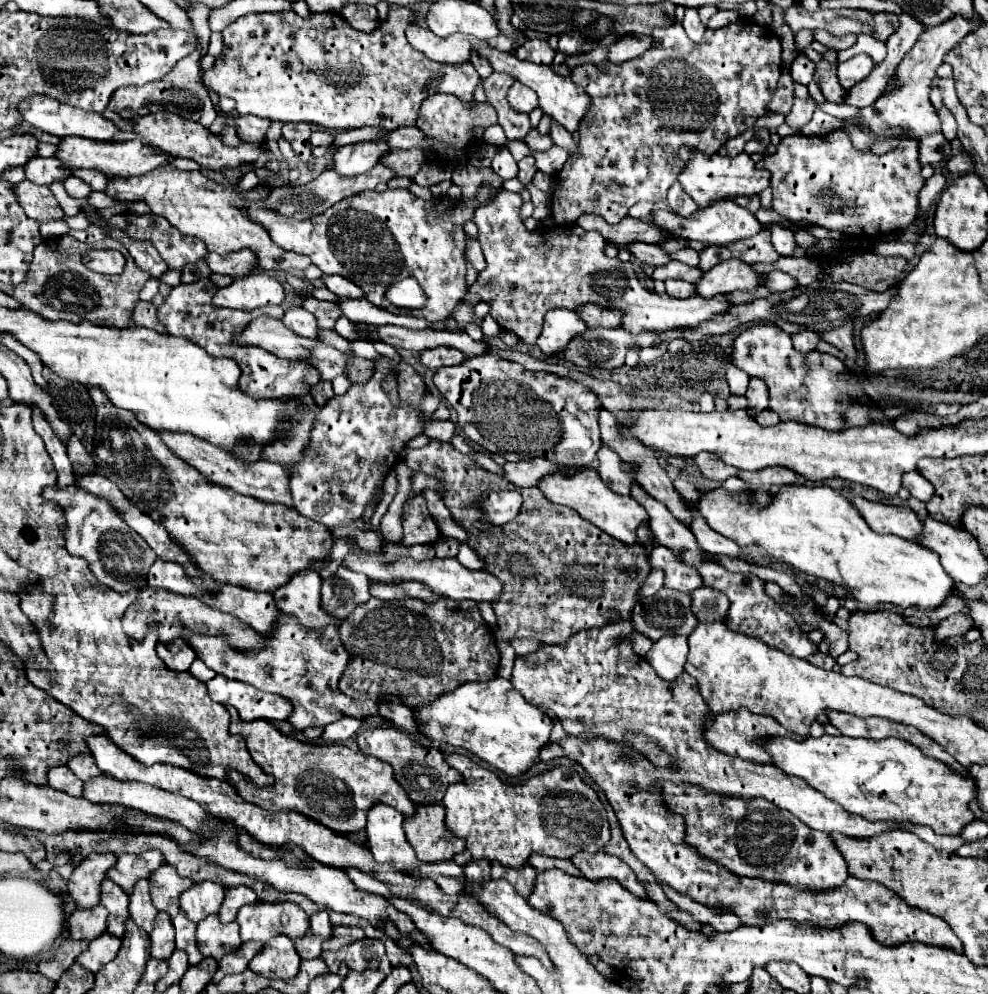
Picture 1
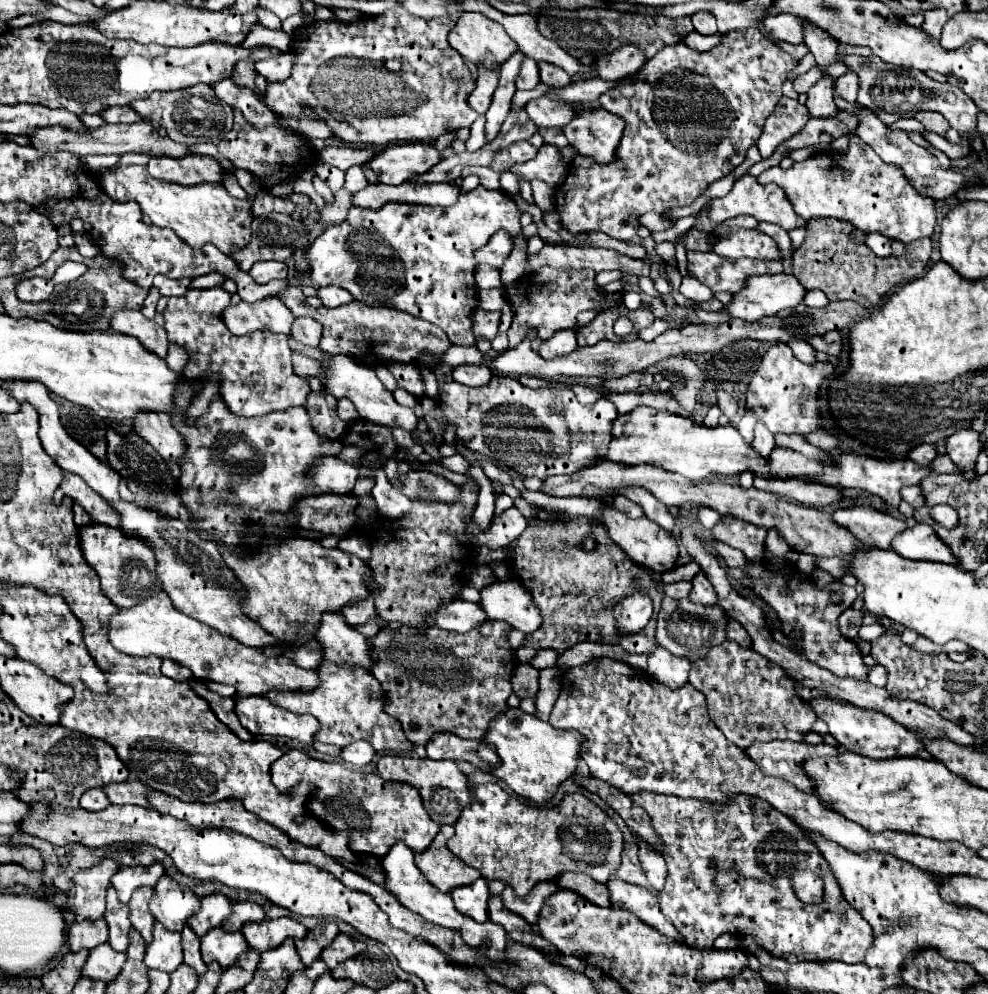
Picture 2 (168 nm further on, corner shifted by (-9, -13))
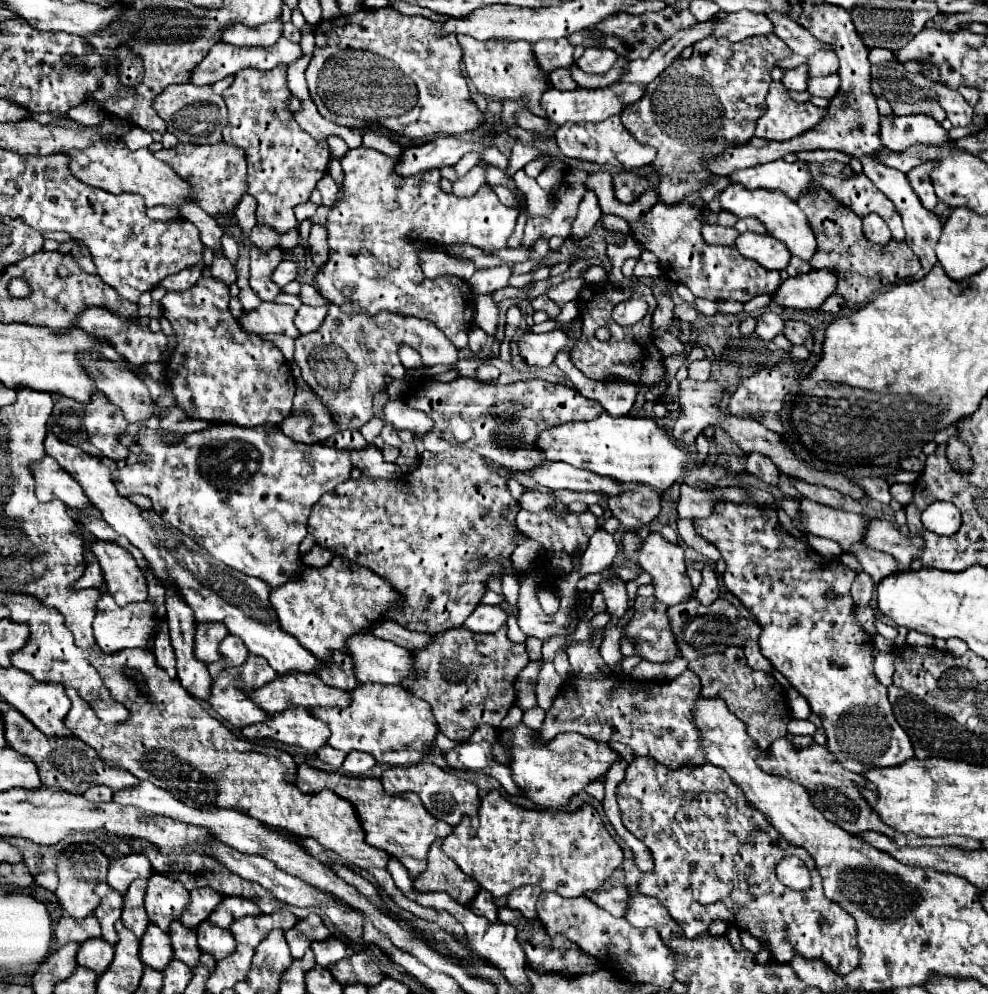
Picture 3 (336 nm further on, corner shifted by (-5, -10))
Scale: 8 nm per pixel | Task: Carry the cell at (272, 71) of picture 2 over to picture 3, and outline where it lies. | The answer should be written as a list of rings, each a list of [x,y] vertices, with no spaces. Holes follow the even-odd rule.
[[[286,65],[266,73],[244,69],[234,77],[234,83],[222,93],[228,107],[228,125],[224,141],[238,145],[248,157],[248,193],[258,201],[258,225],[270,225],[276,233],[286,233],[298,227],[294,207],[310,199],[316,183],[326,175],[330,153],[326,141],[312,139],[294,119],[288,109],[290,89],[286,85]]]

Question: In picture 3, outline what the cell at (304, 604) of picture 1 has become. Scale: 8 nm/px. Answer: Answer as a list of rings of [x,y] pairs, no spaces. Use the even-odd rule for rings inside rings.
[[[360,633],[350,637],[346,647],[354,659],[356,677],[362,683],[400,685],[400,681],[414,675],[414,655],[390,641]]]

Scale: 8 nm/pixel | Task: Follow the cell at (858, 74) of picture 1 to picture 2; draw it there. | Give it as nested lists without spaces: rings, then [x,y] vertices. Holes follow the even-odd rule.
[[[846,72],[844,76],[840,76],[838,82],[836,82],[836,90],[838,90],[838,96],[842,96],[844,100],[856,102],[856,96],[858,96],[858,90],[860,90],[858,74],[856,72]]]

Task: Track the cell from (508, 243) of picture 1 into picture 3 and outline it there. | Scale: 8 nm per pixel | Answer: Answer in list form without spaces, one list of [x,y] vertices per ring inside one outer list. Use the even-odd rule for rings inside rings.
[[[540,295],[540,297],[532,299],[530,303],[532,303],[532,307],[534,307],[536,311],[546,311],[546,313],[550,315],[550,319],[556,319],[556,315],[560,313],[558,305],[556,305],[552,299],[548,299],[546,295]]]

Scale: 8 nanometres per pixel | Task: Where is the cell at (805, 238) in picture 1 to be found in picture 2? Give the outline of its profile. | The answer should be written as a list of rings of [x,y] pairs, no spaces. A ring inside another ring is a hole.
[[[810,220],[806,224],[808,234],[804,244],[794,252],[794,276],[808,290],[822,290],[828,300],[856,300],[862,306],[878,308],[884,302],[884,296],[898,284],[912,282],[914,278],[924,274],[924,268],[930,260],[932,242],[930,238],[922,238],[908,244],[908,252],[900,258],[888,256],[878,258],[864,242],[852,242],[848,234],[854,230],[848,222],[842,220]]]

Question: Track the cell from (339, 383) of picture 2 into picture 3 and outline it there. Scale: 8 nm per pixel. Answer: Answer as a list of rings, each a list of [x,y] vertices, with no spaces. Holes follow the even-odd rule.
[[[388,401],[386,403],[386,407],[384,407],[384,417],[400,431],[400,429],[408,429],[408,431],[412,431],[414,435],[426,435],[432,427],[434,427],[434,423],[432,423],[432,419],[426,415],[426,413],[422,413],[422,411],[418,411],[418,409],[412,409],[408,403],[404,403],[404,401]]]

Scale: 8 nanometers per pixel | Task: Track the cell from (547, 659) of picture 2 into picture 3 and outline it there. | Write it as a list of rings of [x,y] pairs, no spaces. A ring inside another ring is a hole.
[[[466,627],[450,629],[438,633],[434,641],[418,653],[418,675],[404,679],[402,687],[418,699],[428,701],[440,731],[458,741],[458,727],[474,729],[480,723],[500,727],[516,701],[516,677],[528,661],[524,645],[512,643],[506,637],[506,629],[500,629],[494,635],[470,633]]]

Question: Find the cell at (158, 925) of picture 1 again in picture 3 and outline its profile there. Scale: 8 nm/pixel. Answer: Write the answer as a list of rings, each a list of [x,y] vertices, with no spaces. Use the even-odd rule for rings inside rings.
[[[154,923],[148,925],[144,937],[140,939],[140,959],[144,965],[158,971],[164,971],[164,967],[174,959],[170,935]]]

